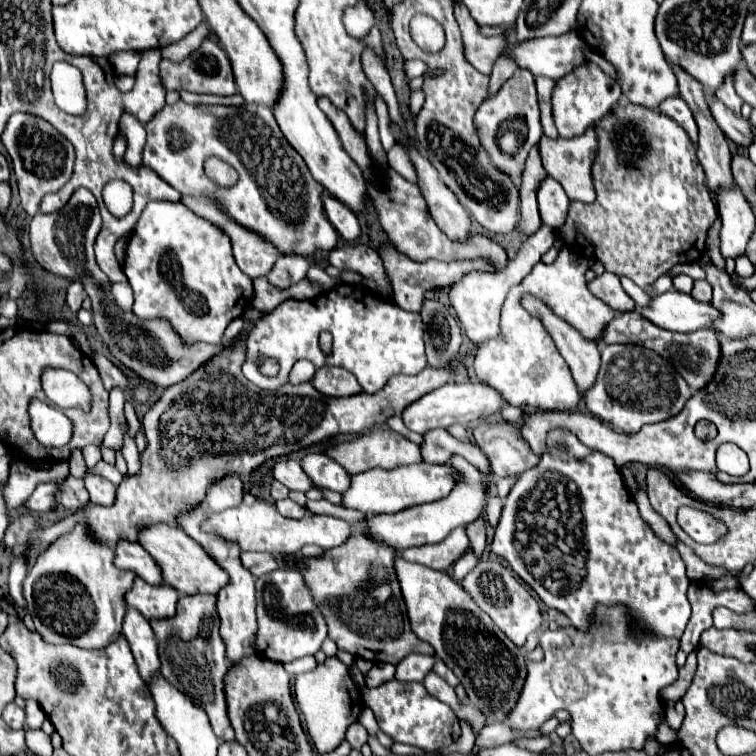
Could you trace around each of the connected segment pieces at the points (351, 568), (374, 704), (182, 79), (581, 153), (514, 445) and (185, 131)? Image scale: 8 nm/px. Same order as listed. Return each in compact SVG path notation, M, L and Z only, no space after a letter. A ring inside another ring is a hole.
M355 526L355 532L351 534L351 540L347 540L345 544L337 546L337 548L329 548L323 552L323 556L313 556L307 558L303 554L293 554L295 560L301 560L303 566L291 566L293 570L299 570L303 576L303 582L307 584L315 606L323 612L323 618L327 622L329 628L329 638L343 650L365 658L369 662L377 660L377 662L389 662L389 664L399 664L405 656L409 654L427 654L433 656L435 651L431 644L419 640L411 626L409 626L409 618L407 618L407 608L399 590L399 582L393 570L393 560L395 560L395 550L375 544L361 526Z
M389 680L377 688L367 688L367 686L361 688L361 696L365 704L375 712L379 728L389 738L393 738L393 742L419 746L423 750L433 752L433 750L451 746L461 734L455 712L447 704L431 696L421 682Z
M205 38L201 46L181 62L161 60L161 76L167 90L189 90L199 94L221 94L221 96L229 96L237 92L229 58L225 50L211 38Z
M589 128L583 136L575 136L571 140L547 138L545 135L539 140L539 152L541 152L543 166L545 166L547 174L563 186L569 200L579 200L583 203L595 201L596 191L591 182L591 164L595 158L595 148L597 148L597 140L595 140L593 128Z
M509 422L479 424L473 428L473 436L487 454L495 476L519 476L539 464L539 456L531 452L519 430Z
M179 100L177 104L165 106L161 112L157 112L147 122L145 130L147 130L147 144L143 150L143 166L159 172L159 176L181 194L215 196L235 222L253 228L261 236L267 236L283 254L313 256L315 250L333 250L337 246L339 234L323 212L323 204L319 200L319 184L311 176L303 158L287 144L285 136L281 134L267 106L249 104L249 102L237 108L209 106L209 104L195 106ZM209 156L217 156L237 170L239 174L237 186L223 188L205 176L205 160Z

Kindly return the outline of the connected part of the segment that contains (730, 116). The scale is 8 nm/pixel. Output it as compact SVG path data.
M705 92L705 96L709 102L709 110L725 136L739 146L749 146L753 140L753 126L749 124L749 120L745 120L743 116L735 116L721 100L715 98L713 92Z

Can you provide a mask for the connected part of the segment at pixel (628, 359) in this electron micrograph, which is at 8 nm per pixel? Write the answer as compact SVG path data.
M607 344L601 348L601 368L597 380L581 396L589 412L597 418L609 422L625 434L633 434L645 424L677 416L693 396L693 390L657 352L633 344Z

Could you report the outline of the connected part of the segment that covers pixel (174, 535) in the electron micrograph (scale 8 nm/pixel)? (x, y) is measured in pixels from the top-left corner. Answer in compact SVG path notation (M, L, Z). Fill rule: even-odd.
M151 524L139 528L139 544L151 554L151 558L159 564L163 582L179 590L179 594L199 594L209 592L217 594L229 582L229 576L219 568L219 564L197 544L189 538L181 528L169 524Z

